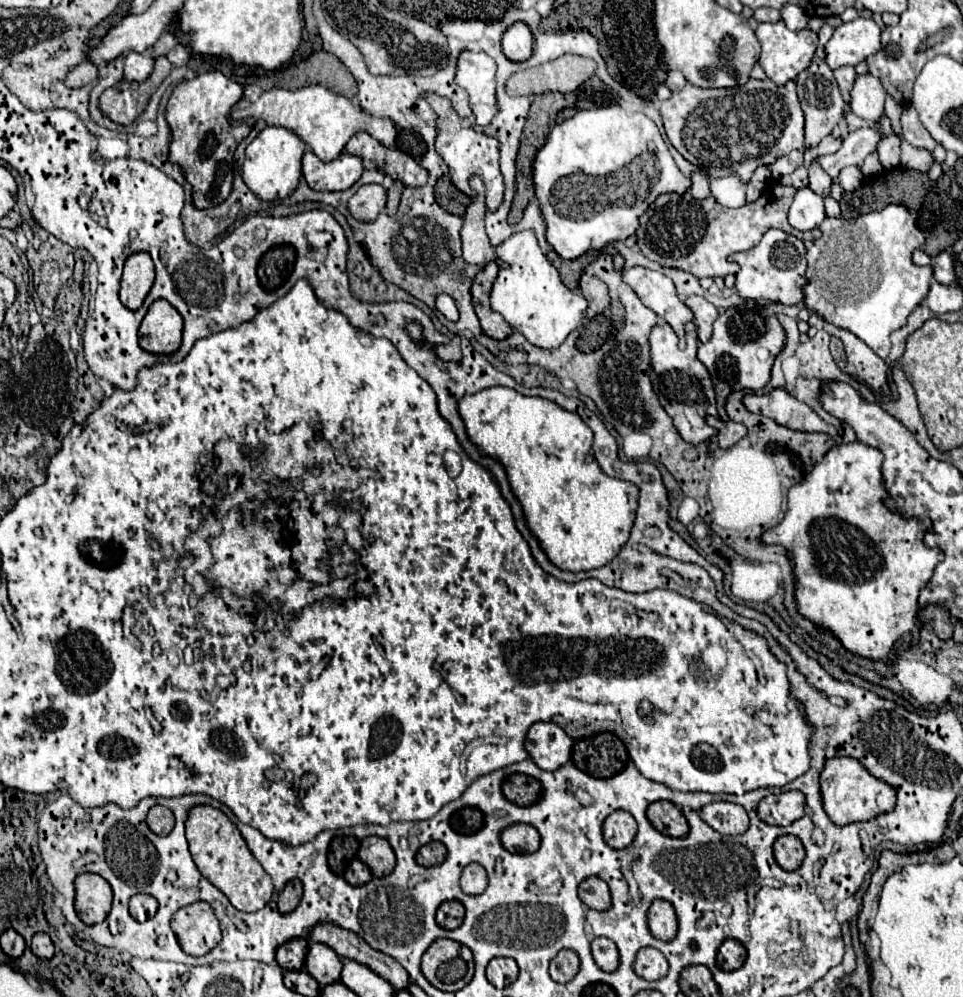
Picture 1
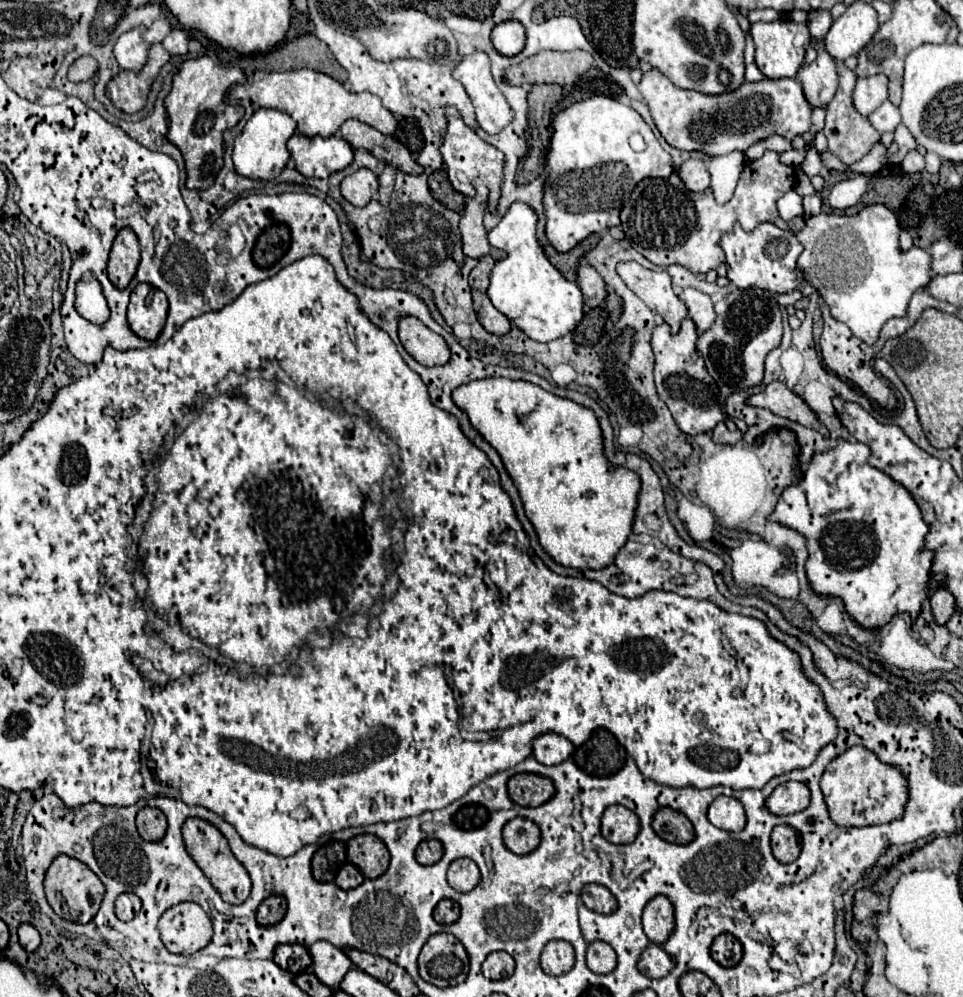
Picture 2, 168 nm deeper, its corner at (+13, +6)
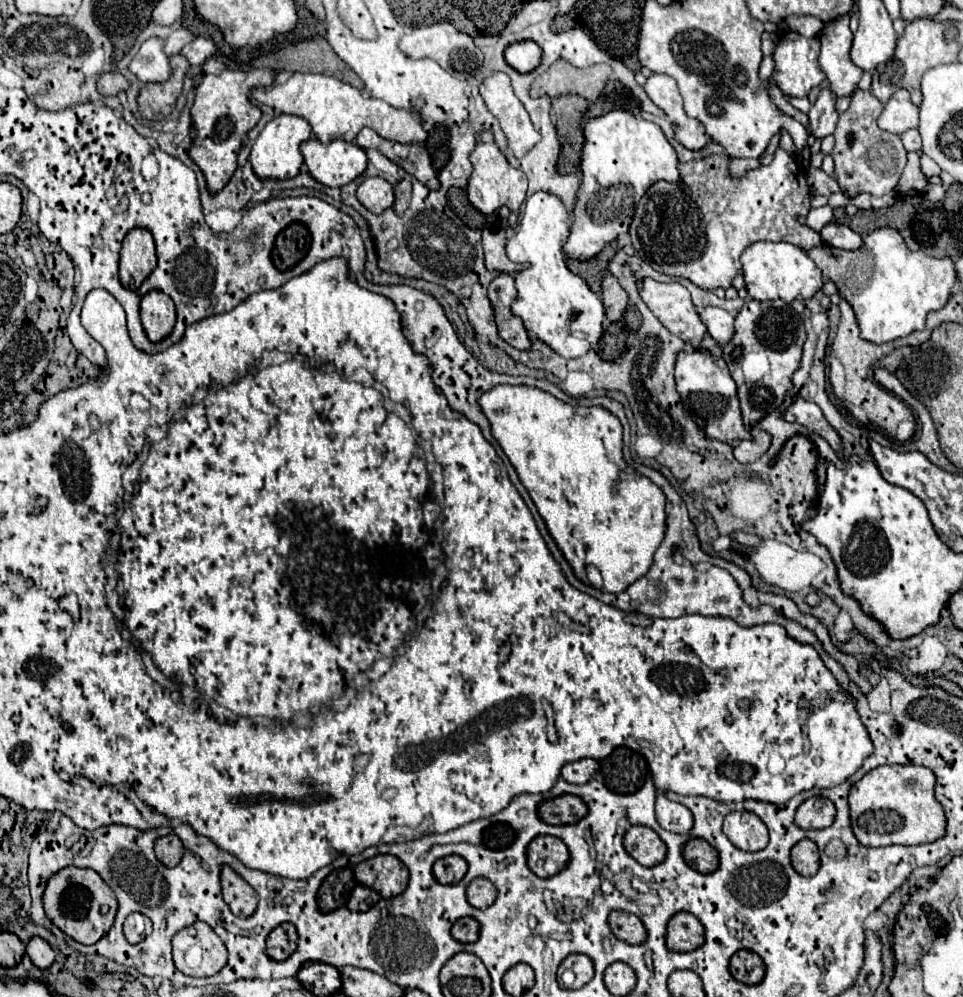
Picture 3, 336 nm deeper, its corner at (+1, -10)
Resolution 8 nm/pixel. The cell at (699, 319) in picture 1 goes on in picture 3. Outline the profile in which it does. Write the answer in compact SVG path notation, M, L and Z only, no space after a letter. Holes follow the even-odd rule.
M708 306L708 308L702 308L698 310L698 316L700 320L706 324L708 328L708 334L720 344L728 344L732 334L734 334L734 316L730 312L726 312L724 308L714 308L714 306Z

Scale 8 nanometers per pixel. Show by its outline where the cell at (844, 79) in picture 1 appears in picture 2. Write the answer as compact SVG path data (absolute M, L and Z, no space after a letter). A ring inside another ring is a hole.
M844 62L838 64L838 76L840 76L840 84L836 90L836 96L832 98L832 102L826 108L826 126L824 126L824 136L828 138L828 150L840 158L844 164L854 164L858 160L862 160L876 142L880 142L882 134L870 124L868 118L864 118L852 102L852 92L856 86L856 74L852 70L848 70L844 66Z

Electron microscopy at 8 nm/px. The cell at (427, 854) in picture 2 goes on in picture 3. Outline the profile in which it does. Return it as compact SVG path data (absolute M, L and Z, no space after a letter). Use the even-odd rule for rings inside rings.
M444 856L434 862L434 876L440 884L458 884L466 874L466 862L460 856Z

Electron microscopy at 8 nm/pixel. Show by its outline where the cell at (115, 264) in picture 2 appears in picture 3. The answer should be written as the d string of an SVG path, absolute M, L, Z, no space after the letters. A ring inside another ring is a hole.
M134 228L126 234L120 252L120 282L128 290L138 290L140 284L156 268L154 240L148 230Z

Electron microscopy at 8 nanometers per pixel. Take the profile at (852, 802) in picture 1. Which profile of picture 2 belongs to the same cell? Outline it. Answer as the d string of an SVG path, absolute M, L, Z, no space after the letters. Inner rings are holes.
M852 746L842 756L832 760L822 776L822 792L828 804L830 818L838 826L876 826L900 820L908 802L908 778L906 774L882 760L864 746Z

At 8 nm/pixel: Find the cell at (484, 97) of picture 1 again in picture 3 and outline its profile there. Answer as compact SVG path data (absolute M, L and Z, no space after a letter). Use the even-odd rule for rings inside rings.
M494 72L480 82L480 96L486 108L498 118L510 152L524 156L540 140L540 134L534 130L522 102L514 96L510 78L504 72Z

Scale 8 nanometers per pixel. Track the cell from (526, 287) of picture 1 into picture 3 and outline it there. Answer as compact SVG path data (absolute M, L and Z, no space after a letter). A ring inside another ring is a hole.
M536 192L526 200L518 232L506 242L506 254L526 268L516 274L518 296L512 302L512 314L520 316L524 328L538 336L562 358L578 358L598 346L602 336L604 306L586 282L566 268L562 246L570 234L570 216L558 196Z

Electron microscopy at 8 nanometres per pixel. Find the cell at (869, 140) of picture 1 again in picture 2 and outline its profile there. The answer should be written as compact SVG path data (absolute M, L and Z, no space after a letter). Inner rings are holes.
M884 102L876 112L872 112L870 116L872 126L878 132L894 132L896 126L900 124L900 112L892 102Z

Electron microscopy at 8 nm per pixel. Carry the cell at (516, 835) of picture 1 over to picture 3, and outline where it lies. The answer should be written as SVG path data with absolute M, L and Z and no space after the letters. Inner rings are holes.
M536 836L528 844L526 858L528 858L528 868L536 876L548 878L548 876L554 876L556 872L560 872L566 866L568 848L556 836Z

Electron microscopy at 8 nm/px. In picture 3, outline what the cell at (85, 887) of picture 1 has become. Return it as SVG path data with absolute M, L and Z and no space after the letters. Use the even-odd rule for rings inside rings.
M68 866L62 868L60 872L56 872L44 890L44 910L46 916L62 930L66 932L70 938L74 938L80 944L94 944L98 942L114 924L114 916L116 916L116 896L110 890L110 886L94 872L88 868L76 868L76 866ZM100 906L108 906L108 914L100 914Z

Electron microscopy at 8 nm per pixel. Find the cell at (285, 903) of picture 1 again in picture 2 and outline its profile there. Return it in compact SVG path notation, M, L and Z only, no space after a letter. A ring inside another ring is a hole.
M270 896L260 904L256 920L260 926L274 926L284 918L284 914L286 914L286 900L282 896Z

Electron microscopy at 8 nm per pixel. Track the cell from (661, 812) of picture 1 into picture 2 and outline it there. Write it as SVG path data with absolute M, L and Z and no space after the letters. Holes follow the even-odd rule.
M660 808L654 816L652 826L656 834L670 844L688 844L694 840L692 822L672 808Z

